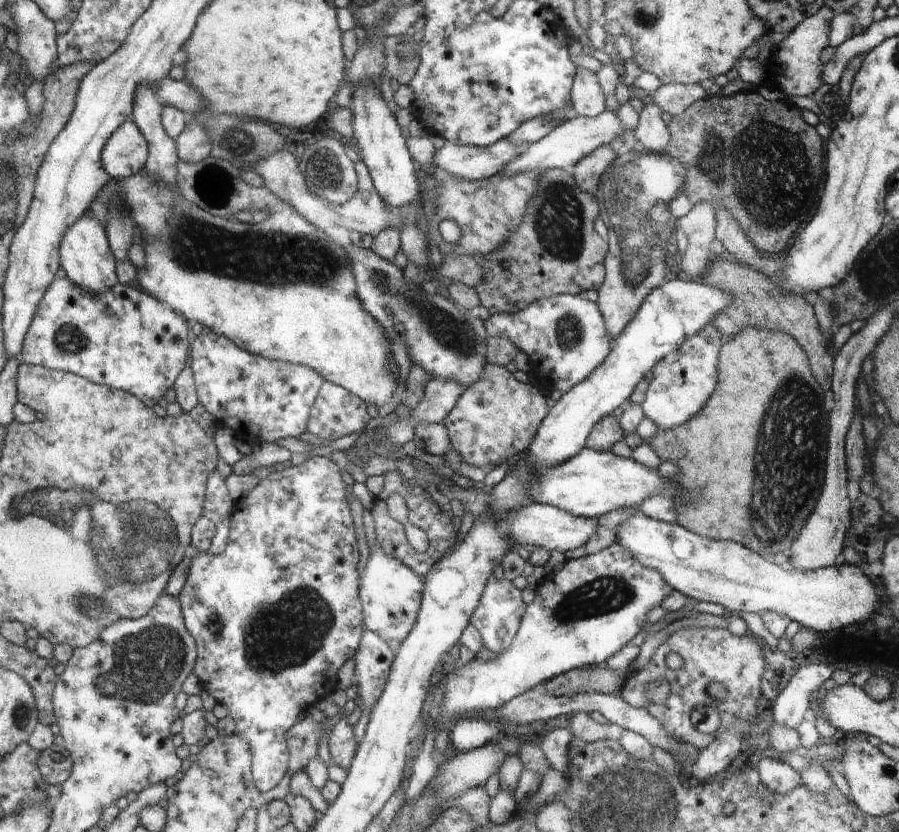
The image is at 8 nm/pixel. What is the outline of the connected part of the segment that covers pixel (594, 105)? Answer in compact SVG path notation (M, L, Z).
M584 67L576 74L570 98L578 116L595 117L606 108L605 94L596 73Z

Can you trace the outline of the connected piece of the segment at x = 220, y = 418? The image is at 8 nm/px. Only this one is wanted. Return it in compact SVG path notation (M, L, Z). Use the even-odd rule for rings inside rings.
M214 332L193 337L190 365L195 370L201 404L214 416L218 425L231 428L237 438L242 438L243 434L260 434L262 443L274 443L288 436L298 438L304 434L311 418L310 408L314 408L325 381L312 367L256 356L236 346L232 338Z

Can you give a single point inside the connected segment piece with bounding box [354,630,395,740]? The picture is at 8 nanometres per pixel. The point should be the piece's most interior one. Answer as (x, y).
(373, 662)

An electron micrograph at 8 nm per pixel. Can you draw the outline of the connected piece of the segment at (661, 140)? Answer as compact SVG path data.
M635 85L629 87L630 97L636 97L642 100L644 103L644 108L640 112L640 122L635 128L636 140L638 140L637 149L643 153L652 153L652 154L664 154L667 152L668 143L670 140L670 133L668 125L662 120L662 110L654 104L654 100L650 98L650 93L647 93L640 88L637 88Z

